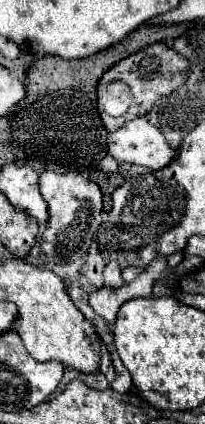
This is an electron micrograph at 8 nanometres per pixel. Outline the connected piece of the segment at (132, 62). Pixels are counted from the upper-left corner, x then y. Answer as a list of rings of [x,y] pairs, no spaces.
[[[162,42],[152,44],[152,46],[146,46],[144,50],[138,50],[136,54],[130,54],[130,56],[124,58],[122,62],[116,62],[116,64],[100,78],[100,82],[98,82],[98,94],[100,94],[108,84],[120,80],[120,82],[128,84],[128,88],[130,88],[130,92],[132,92],[132,104],[130,104],[130,108],[128,108],[122,116],[118,116],[118,118],[106,114],[104,110],[100,110],[100,120],[102,120],[102,124],[106,126],[108,134],[112,134],[114,130],[122,128],[122,126],[124,126],[128,120],[132,120],[132,118],[146,116],[146,114],[154,108],[154,104],[156,104],[160,98],[164,98],[164,96],[172,94],[174,90],[178,90],[178,88],[186,82],[186,78],[188,78],[188,60],[186,60],[184,56],[176,54],[172,48],[168,48],[168,46],[162,44]]]

